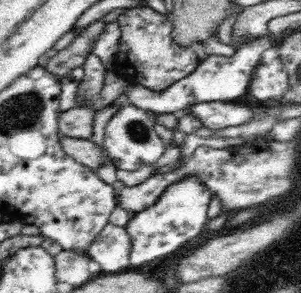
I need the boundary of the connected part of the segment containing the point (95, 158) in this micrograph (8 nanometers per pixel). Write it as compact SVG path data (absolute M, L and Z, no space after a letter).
M65 136L61 137L61 143L67 155L93 171L103 165L114 167L117 170L115 159L107 154L104 144L97 144L93 140L71 139Z

